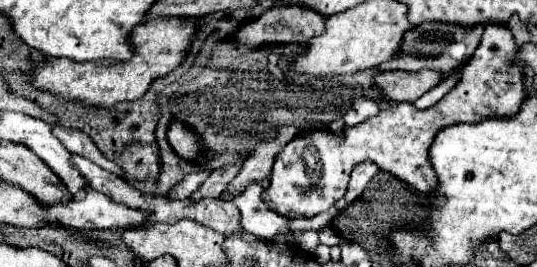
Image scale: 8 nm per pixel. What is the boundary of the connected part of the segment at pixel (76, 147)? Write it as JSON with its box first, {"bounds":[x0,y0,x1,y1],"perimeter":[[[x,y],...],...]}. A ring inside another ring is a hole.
{"bounds":[53,126,125,178],"perimeter":[[[59,126],[59,130],[53,130],[53,134],[65,144],[65,148],[67,148],[71,154],[79,154],[79,156],[95,162],[97,166],[101,166],[101,168],[105,168],[105,170],[109,170],[109,172],[115,172],[119,178],[125,178],[123,172],[119,170],[119,166],[117,166],[115,162],[107,160],[85,132]]]}

